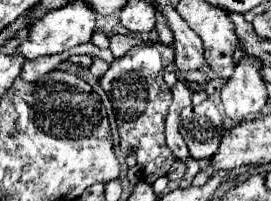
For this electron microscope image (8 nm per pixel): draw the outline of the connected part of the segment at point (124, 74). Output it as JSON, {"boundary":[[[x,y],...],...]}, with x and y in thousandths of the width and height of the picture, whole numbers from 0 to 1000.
{"boundary":[[[594,209],[579,219],[506,219],[454,289],[432,289],[402,348],[365,398],[373,438],[410,498],[439,716],[454,756],[498,756],[506,816],[528,836],[528,876],[542,905],[565,905],[616,866],[631,816],[646,806],[631,746],[609,716],[609,577],[631,527],[631,448],[601,398],[609,328],[638,318],[646,259],[631,229]]]}

